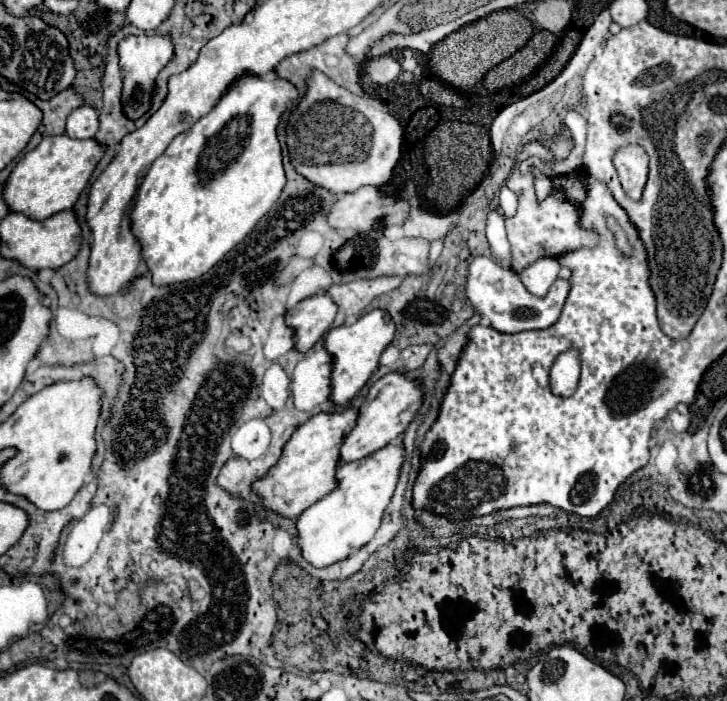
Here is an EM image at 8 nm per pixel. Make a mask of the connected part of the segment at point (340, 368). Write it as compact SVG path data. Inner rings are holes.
M372 310L372 312L364 314L362 318L358 318L352 326L338 326L338 328L332 328L328 332L328 338L324 338L324 348L332 356L332 374L330 374L332 392L330 392L330 400L336 406L344 406L346 402L350 402L360 392L360 388L368 382L372 372L378 368L380 354L392 342L394 330L396 330L396 326L386 316L386 312Z

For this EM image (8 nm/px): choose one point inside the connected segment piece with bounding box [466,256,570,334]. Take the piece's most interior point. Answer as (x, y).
(493, 291)

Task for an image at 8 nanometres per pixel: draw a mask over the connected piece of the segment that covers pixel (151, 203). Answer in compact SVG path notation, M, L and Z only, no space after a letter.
M242 76L210 114L202 116L182 136L176 136L166 152L152 164L130 212L130 230L140 242L140 252L148 264L154 286L190 282L206 274L242 242L256 222L274 206L286 184L276 126L282 112L296 104L296 100L298 90L288 80Z

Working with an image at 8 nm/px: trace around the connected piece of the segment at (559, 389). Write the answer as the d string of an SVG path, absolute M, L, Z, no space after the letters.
M570 356L570 362L554 364L550 368L550 390L556 396L568 398L576 392L580 380L580 358Z

